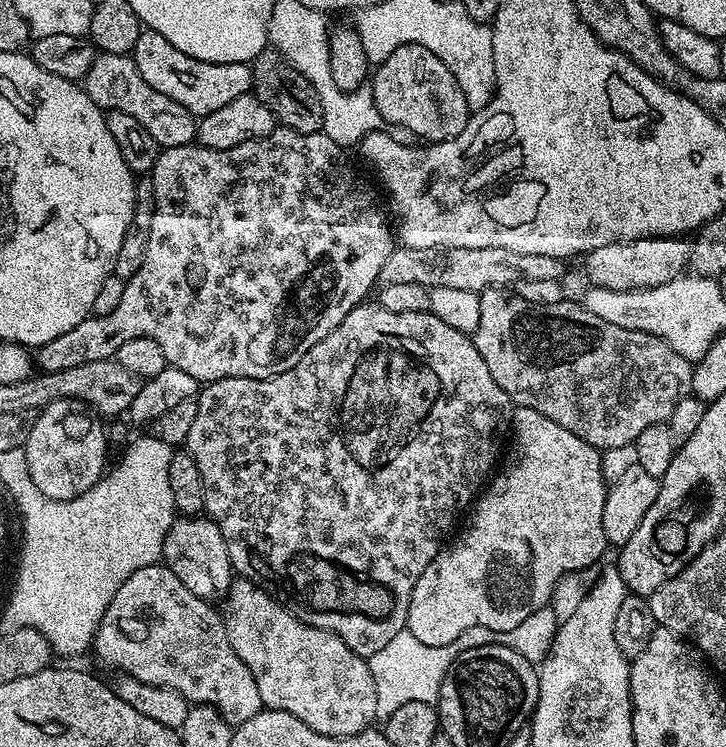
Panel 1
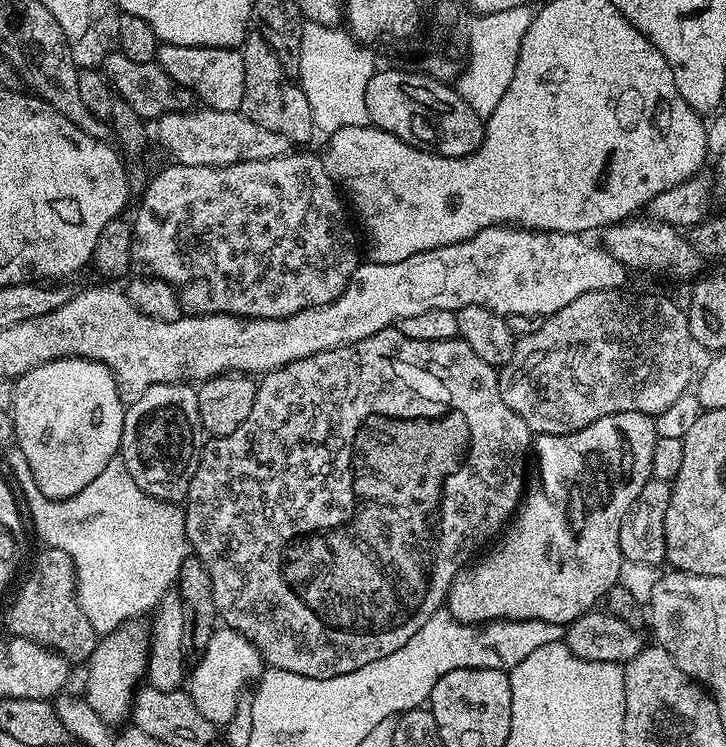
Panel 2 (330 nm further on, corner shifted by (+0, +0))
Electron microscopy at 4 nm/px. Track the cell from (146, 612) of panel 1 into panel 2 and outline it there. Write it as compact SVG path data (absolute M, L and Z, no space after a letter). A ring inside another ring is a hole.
M138 620L128 621L116 631L99 639L94 654L86 664L88 674L84 699L90 708L109 724L123 723L129 717L139 685L138 680L142 680L147 673L150 636L147 627L140 623L142 622Z

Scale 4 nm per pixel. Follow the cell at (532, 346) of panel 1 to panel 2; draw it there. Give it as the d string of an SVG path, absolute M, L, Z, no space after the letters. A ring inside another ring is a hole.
M614 288L594 290L582 294L582 298L574 298L574 302L562 306L562 310L558 310L553 316L543 317L541 326L534 334L526 334L517 339L516 349L510 362L498 372L502 402L506 402L506 406L510 406L510 410L514 410L514 414L518 414L518 418L522 418L522 422L526 422L528 429L541 436L566 436L570 432L577 432L598 422L598 418L606 418L623 412L637 412L653 418L660 418L663 412L670 411L683 398L688 383L690 385L693 383L692 351L694 351L694 345L688 325L688 314L681 305L679 308L674 301L667 300L664 296L631 296L628 290Z

